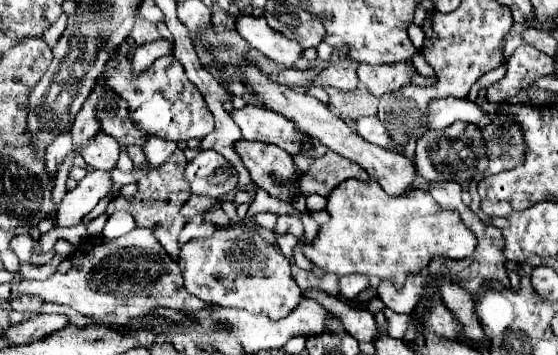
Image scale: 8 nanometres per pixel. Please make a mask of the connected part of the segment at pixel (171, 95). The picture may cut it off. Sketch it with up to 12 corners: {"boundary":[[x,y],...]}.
{"boundary":[[116,49],[100,79],[132,121],[170,141],[214,131],[198,87],[174,55],[136,74]]}

